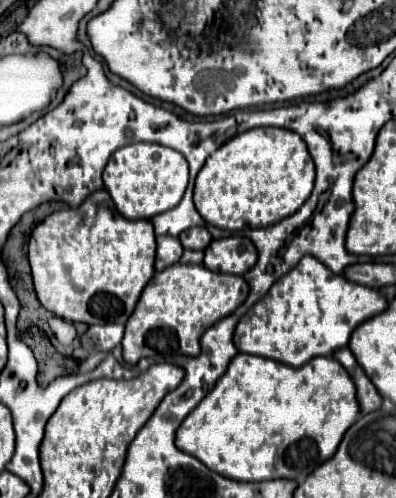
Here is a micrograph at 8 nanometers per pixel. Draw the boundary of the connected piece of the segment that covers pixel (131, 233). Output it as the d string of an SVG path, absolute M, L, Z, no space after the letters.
M106 190L90 194L82 206L58 210L42 220L28 240L28 260L32 266L38 300L52 314L84 324L126 324L134 312L144 286L154 276L156 234L150 220L126 220L114 206Z

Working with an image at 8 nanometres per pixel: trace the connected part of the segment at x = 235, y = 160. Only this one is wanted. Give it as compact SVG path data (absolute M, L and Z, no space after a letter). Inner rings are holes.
M252 128L220 146L198 172L194 204L202 218L222 230L266 228L294 214L312 194L316 166L306 142L286 128Z

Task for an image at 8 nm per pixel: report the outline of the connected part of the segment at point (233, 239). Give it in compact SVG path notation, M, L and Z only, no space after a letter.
M228 236L212 240L204 250L204 266L212 272L246 274L258 260L258 250L244 236Z

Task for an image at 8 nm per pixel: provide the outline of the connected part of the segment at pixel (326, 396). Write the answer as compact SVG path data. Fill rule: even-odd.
M236 354L226 374L216 382L210 396L206 396L180 424L176 432L176 446L182 452L202 460L210 470L232 480L262 482L274 478L306 478L322 462L330 460L346 430L358 420L360 406L356 386L344 366L332 356L310 360L306 366L290 368L270 358Z

